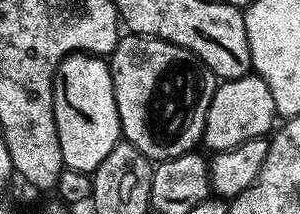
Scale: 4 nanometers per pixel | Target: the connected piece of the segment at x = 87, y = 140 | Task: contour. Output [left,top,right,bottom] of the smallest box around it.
[53,52,122,175]

